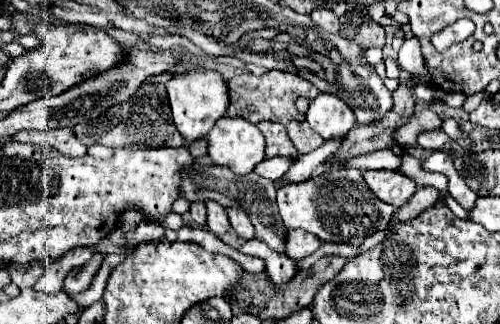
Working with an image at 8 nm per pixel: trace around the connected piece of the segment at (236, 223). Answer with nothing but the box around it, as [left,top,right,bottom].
[227,207,255,239]

